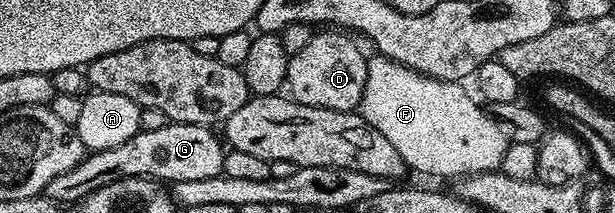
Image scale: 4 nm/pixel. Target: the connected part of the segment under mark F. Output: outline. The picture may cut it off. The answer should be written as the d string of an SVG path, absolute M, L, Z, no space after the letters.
M374 55L367 60L368 79L364 83L364 95L360 112L366 122L396 151L400 151L400 159L411 170L418 173L431 173L434 177L470 177L473 173L492 173L501 166L504 151L508 144L505 129L486 113L462 90L463 86L456 81L441 81L435 77L425 77L415 69L404 67L388 57Z

